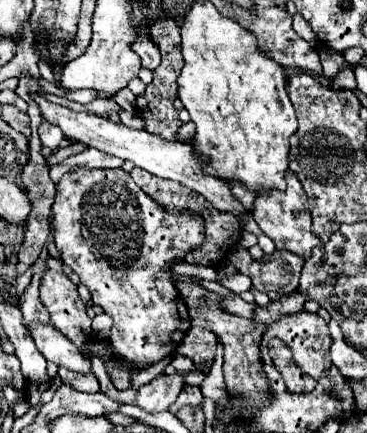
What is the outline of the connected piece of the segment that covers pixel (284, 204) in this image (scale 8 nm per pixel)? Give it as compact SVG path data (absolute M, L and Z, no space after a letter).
M289 169L289 173L285 173L285 179L287 179L285 191L273 189L273 193L257 193L251 215L257 221L257 225L261 227L261 231L273 239L277 249L287 249L287 251L293 251L307 259L311 255L311 249L321 245L321 241L309 231L311 213L307 209L307 195L303 191L301 181L297 179L297 175L291 169Z

